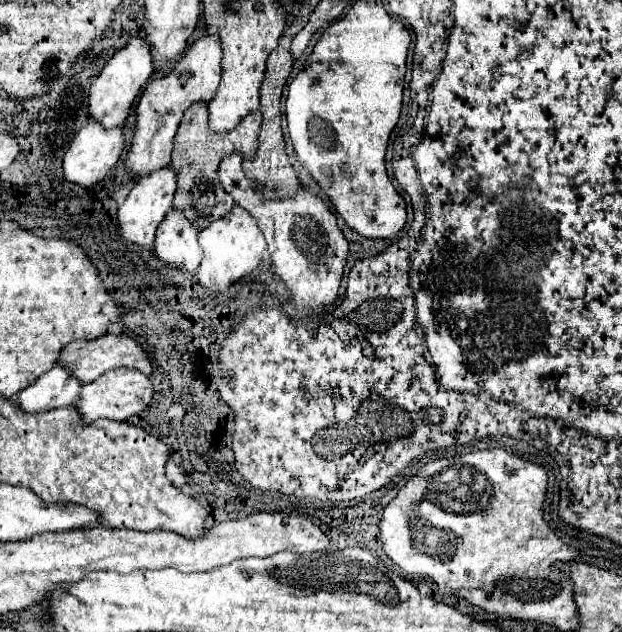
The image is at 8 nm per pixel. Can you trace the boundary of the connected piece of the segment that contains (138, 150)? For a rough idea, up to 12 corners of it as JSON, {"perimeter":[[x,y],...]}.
{"perimeter":[[206,34],[148,82],[126,160],[164,168],[184,110],[218,88],[222,42]]}

